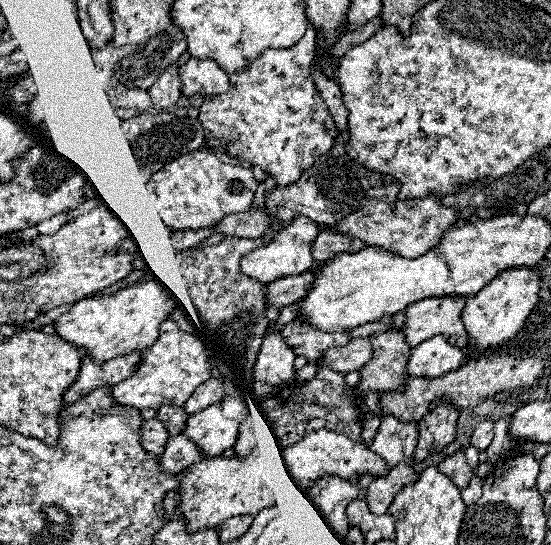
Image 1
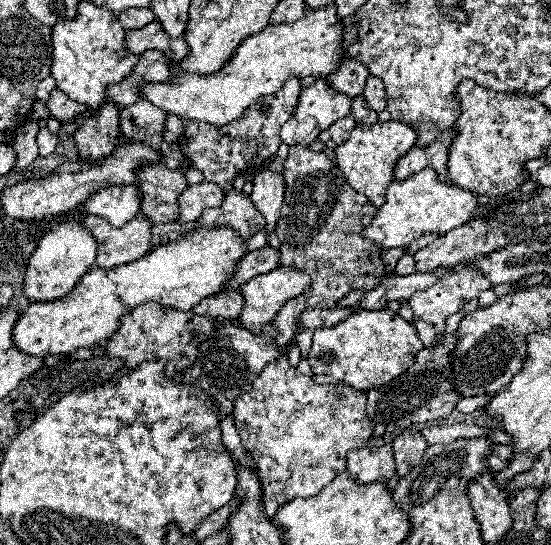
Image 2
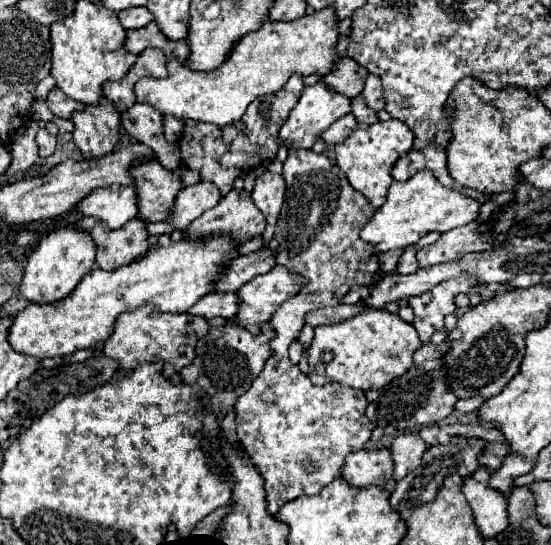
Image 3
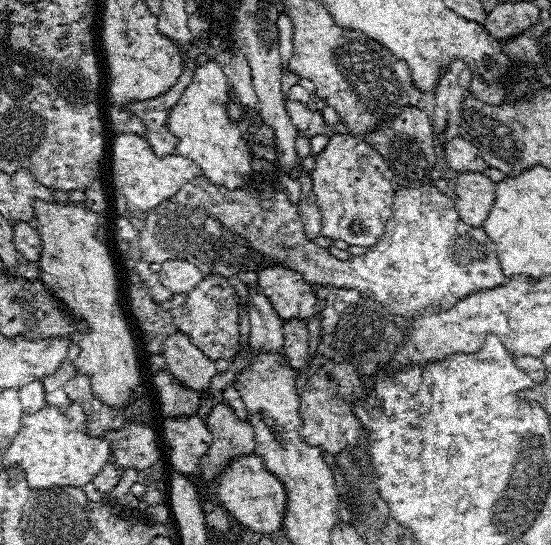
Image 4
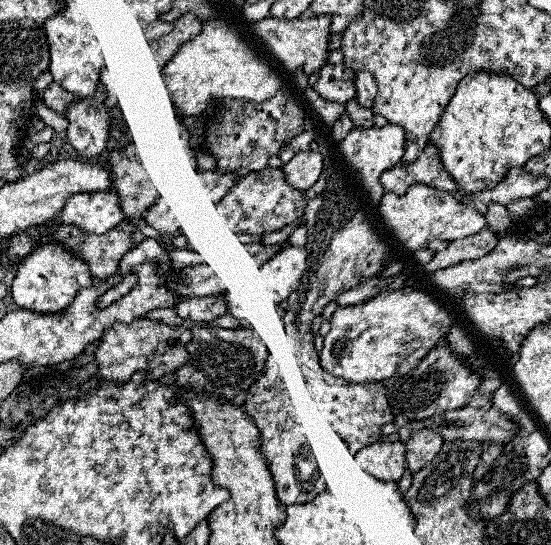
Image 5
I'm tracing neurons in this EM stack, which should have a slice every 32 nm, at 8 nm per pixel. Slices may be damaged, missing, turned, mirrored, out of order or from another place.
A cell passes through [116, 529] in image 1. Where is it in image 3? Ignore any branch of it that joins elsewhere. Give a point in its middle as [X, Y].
[437, 11]

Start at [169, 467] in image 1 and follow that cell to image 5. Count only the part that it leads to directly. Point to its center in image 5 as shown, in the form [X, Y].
[338, 83]

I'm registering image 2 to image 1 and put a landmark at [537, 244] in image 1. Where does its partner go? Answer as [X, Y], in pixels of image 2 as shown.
[33, 324]

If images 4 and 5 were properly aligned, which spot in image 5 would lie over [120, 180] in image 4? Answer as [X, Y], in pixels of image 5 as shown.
[359, 137]

